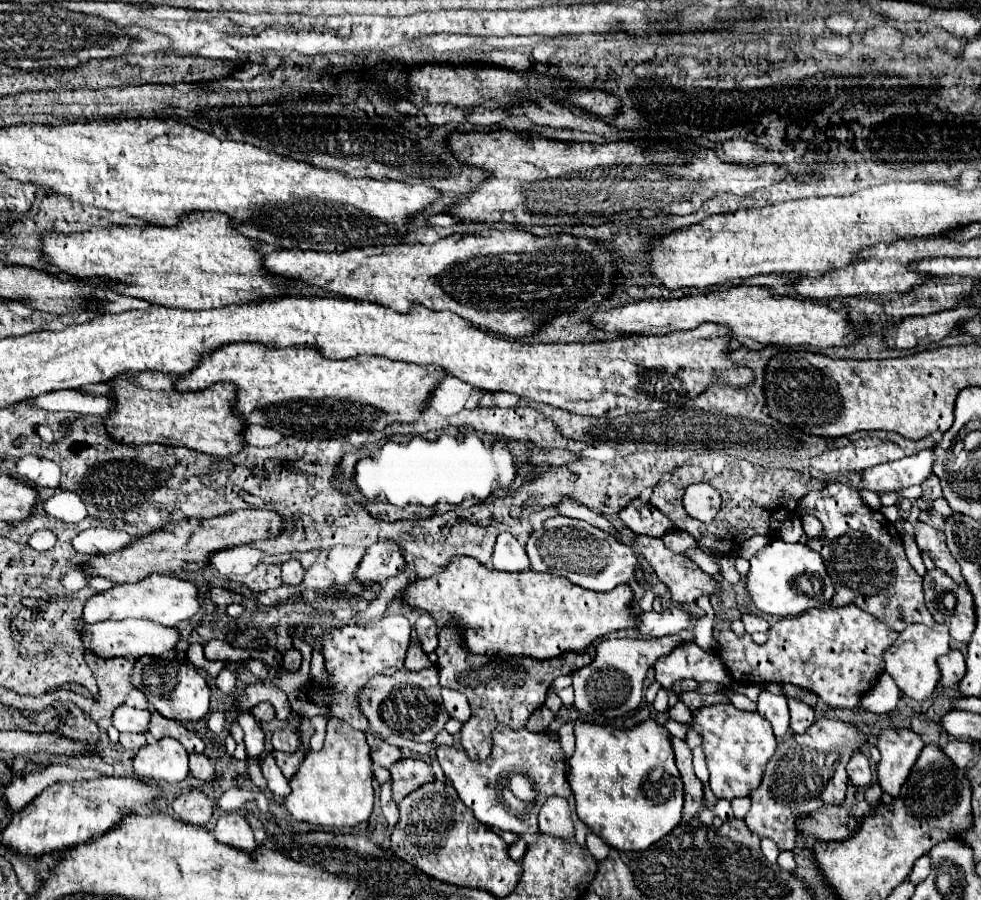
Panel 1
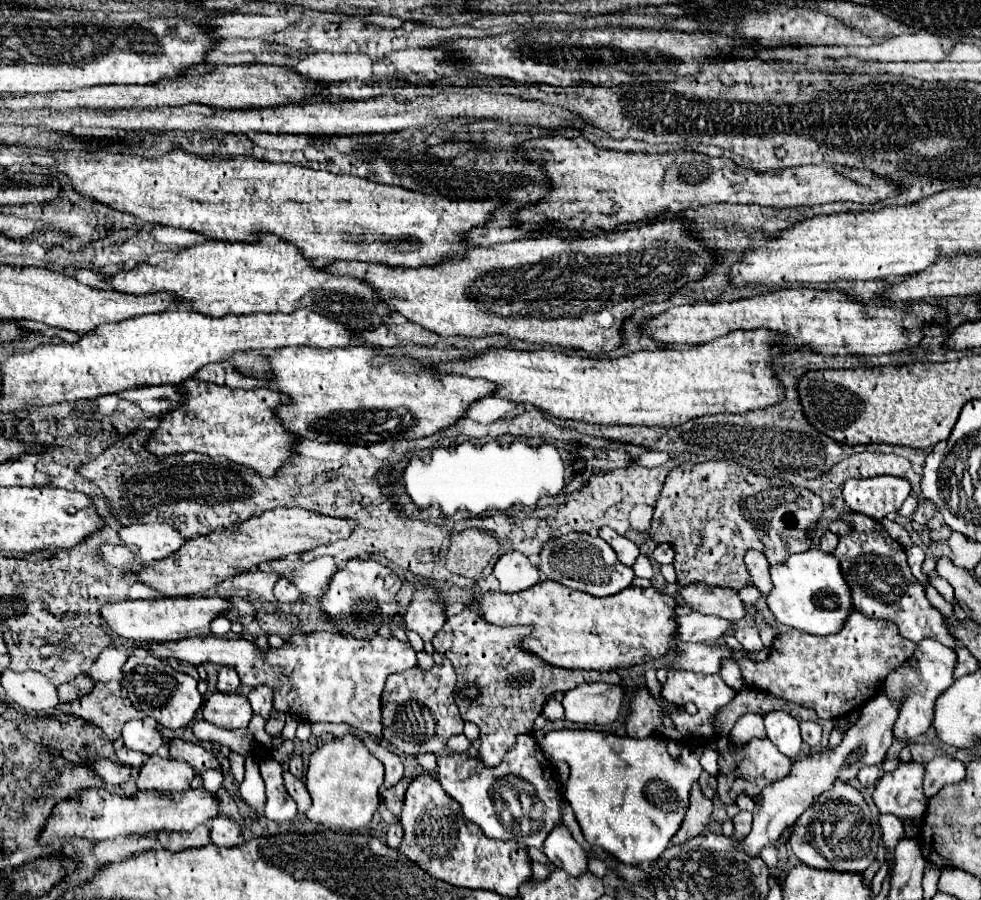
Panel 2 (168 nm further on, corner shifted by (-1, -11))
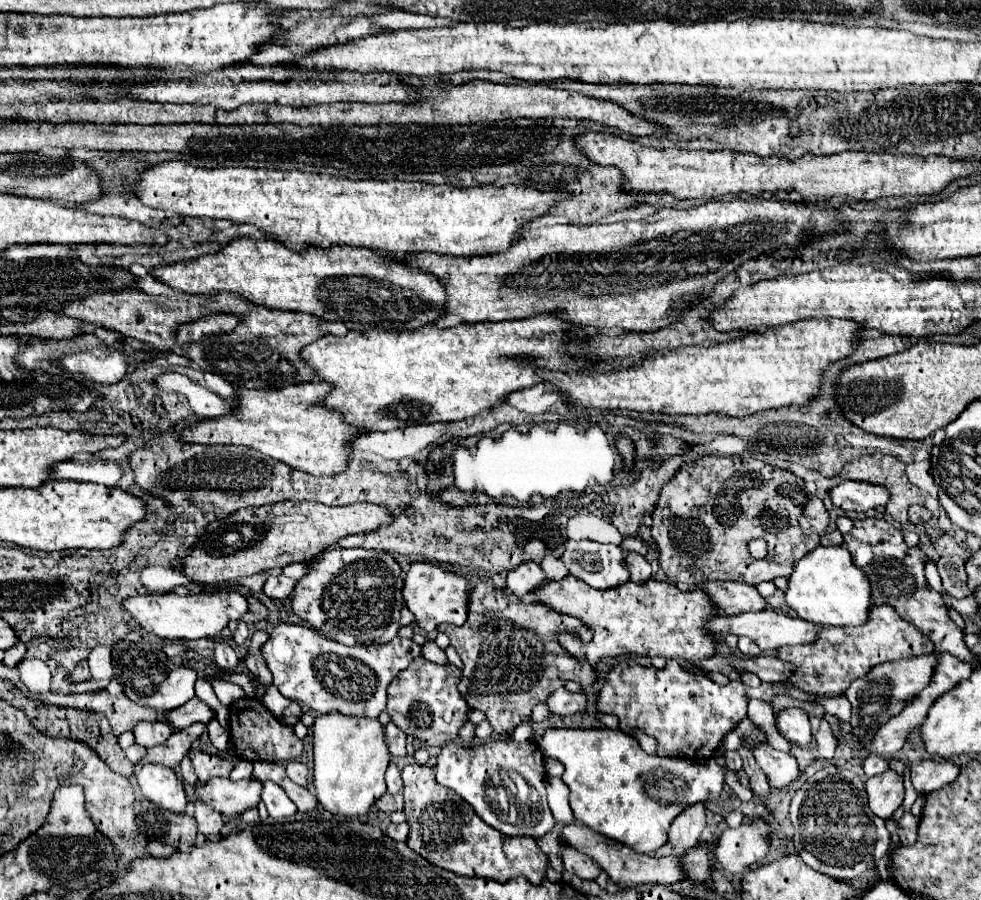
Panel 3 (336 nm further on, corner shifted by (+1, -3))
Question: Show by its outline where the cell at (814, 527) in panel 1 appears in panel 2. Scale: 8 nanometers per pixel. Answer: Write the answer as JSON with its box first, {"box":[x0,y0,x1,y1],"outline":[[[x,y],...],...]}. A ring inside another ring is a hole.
{"box":[819,532,839,552],"outline":[[[825,532],[823,536],[821,536],[821,540],[819,540],[819,548],[823,550],[823,552],[833,552],[833,548],[837,548],[837,542],[839,542],[839,538],[833,534],[833,532]]]}

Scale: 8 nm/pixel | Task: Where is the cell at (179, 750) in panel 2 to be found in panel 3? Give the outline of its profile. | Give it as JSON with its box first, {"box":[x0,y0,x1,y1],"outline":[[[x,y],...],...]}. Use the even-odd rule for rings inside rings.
{"box":[189,750,233,782],"outline":[[[189,750],[189,758],[199,782],[207,782],[213,776],[229,776],[233,770],[233,764],[227,758],[211,756],[197,750]]]}

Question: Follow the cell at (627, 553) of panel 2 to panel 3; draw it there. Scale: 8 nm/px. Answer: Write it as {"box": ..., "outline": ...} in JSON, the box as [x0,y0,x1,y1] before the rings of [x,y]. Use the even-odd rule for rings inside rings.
{"box":[625,552,651,582],"outline":[[[627,552],[625,554],[625,562],[627,562],[627,568],[631,572],[631,580],[645,582],[645,580],[651,578],[651,566],[649,566],[649,562],[641,554]]]}

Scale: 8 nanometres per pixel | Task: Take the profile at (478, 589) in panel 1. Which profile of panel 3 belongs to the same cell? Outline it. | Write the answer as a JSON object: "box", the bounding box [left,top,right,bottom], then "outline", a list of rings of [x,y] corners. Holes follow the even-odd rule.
{"box":[535,576,717,664],"outline":[[[565,576],[563,580],[547,580],[547,584],[539,586],[535,594],[541,604],[559,614],[569,614],[593,630],[593,640],[589,642],[583,642],[573,632],[557,636],[557,642],[577,660],[597,664],[601,658],[637,654],[699,662],[713,656],[713,638],[707,634],[707,620],[717,616],[717,612],[709,596],[701,590],[681,592],[675,584],[653,578],[643,584],[629,580],[611,590],[593,590],[579,578]]]}

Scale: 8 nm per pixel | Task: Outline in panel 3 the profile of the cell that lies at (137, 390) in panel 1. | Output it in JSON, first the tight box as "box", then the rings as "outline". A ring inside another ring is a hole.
{"box":[179,380,363,474],"outline":[[[323,380],[317,384],[303,382],[267,390],[237,388],[239,400],[235,412],[195,422],[181,430],[179,438],[195,444],[247,446],[307,474],[337,474],[343,472],[343,466],[347,466],[347,442],[363,434],[363,430],[351,428],[337,416],[337,412],[327,412],[327,408],[323,408],[323,398],[329,390],[331,384],[323,384]]]}

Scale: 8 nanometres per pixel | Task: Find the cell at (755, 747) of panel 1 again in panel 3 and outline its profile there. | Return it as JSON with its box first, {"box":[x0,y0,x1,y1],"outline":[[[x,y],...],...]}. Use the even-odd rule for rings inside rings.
{"box":[753,744,799,788],"outline":[[[757,744],[753,756],[771,786],[785,788],[799,776],[797,760],[789,752],[779,752],[767,744]]]}

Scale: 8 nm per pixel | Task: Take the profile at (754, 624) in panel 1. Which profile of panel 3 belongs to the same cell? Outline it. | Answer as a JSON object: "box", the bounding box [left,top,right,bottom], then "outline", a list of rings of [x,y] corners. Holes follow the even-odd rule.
{"box":[737,638,761,658],"outline":[[[739,638],[739,646],[737,648],[739,648],[741,656],[747,656],[747,658],[757,658],[761,654],[759,646],[751,638]]]}

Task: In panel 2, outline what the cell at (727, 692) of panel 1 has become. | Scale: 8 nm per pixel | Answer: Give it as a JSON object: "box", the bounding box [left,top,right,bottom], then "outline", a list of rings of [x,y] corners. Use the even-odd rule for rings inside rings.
{"box":[729,714,765,744],"outline":[[[745,714],[737,720],[735,728],[729,732],[729,738],[733,744],[749,744],[749,740],[765,738],[765,726],[763,718],[757,714]]]}

